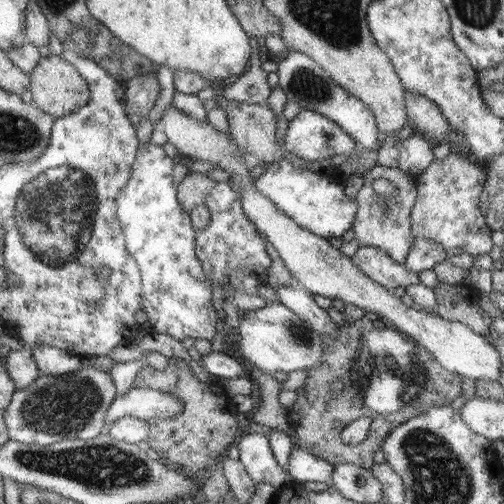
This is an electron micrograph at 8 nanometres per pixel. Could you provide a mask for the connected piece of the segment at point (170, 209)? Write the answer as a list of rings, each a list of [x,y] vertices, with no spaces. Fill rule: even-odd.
[[[150,141],[140,143],[132,165],[130,180],[116,197],[116,214],[123,226],[126,246],[141,270],[143,291],[140,308],[148,316],[143,328],[148,334],[166,334],[172,336],[174,340],[183,341],[191,338],[210,341],[217,332],[218,312],[212,303],[211,284],[195,253],[196,233],[190,215],[183,210],[177,199],[177,187],[173,183],[174,163],[173,158],[166,155],[160,145],[152,144]]]

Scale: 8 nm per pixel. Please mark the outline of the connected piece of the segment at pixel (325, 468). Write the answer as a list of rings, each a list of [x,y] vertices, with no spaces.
[[[298,445],[290,452],[288,471],[290,480],[301,485],[306,482],[326,482],[329,484],[333,466],[326,460],[306,452],[305,448]]]

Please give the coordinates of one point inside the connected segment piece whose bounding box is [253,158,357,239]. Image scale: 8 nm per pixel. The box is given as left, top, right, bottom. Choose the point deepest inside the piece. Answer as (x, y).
(315, 202)

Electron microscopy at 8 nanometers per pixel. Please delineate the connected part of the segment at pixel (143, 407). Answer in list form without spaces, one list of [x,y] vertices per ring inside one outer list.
[[[141,387],[132,388],[128,394],[116,396],[105,416],[107,433],[111,424],[119,418],[133,416],[148,421],[156,418],[172,418],[183,411],[183,404],[176,396]]]

